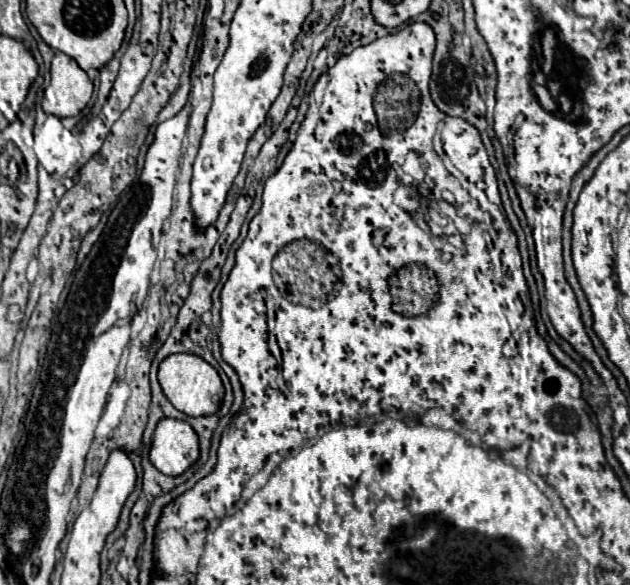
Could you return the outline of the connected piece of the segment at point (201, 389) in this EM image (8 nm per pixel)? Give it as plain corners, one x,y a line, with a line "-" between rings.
191,353
169,355
159,365
159,383
161,383
167,399
173,403
173,407
183,411
189,417
205,417
205,415
217,413
219,405
223,401
223,395
225,395
219,373
205,359
191,355

